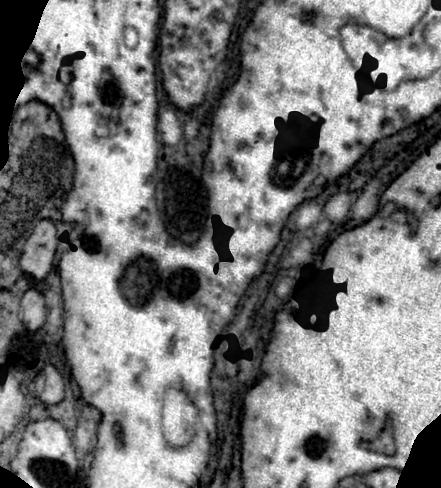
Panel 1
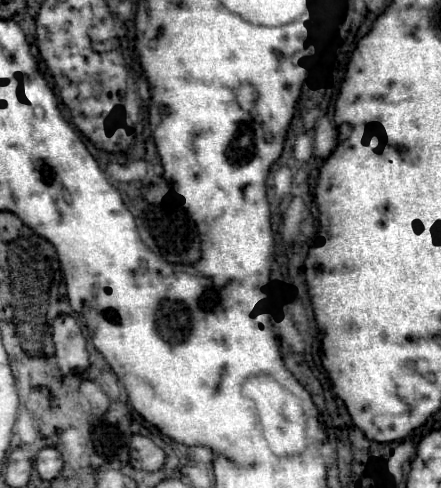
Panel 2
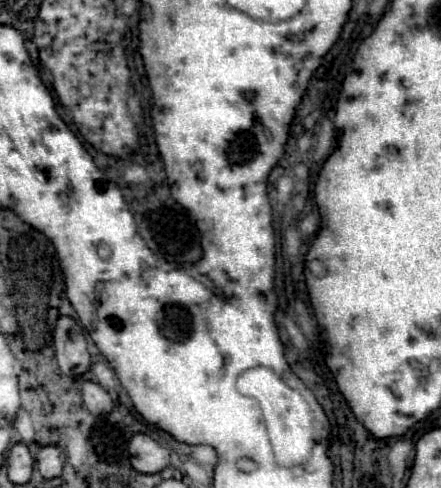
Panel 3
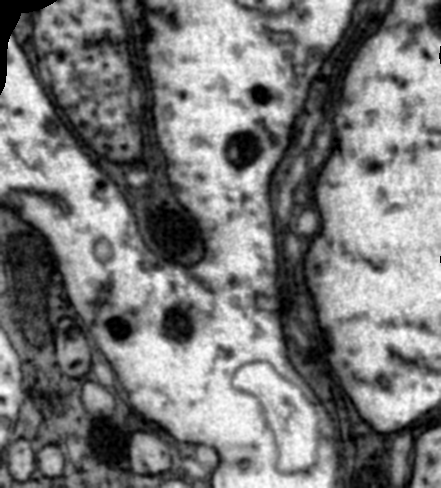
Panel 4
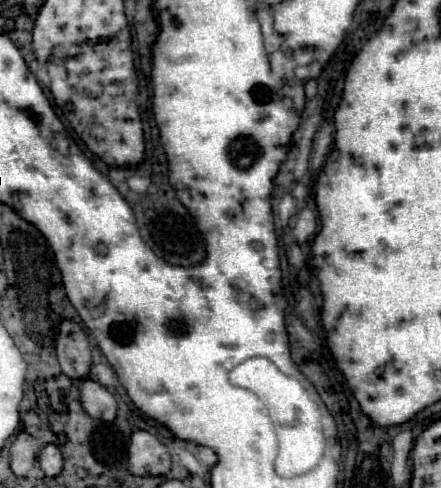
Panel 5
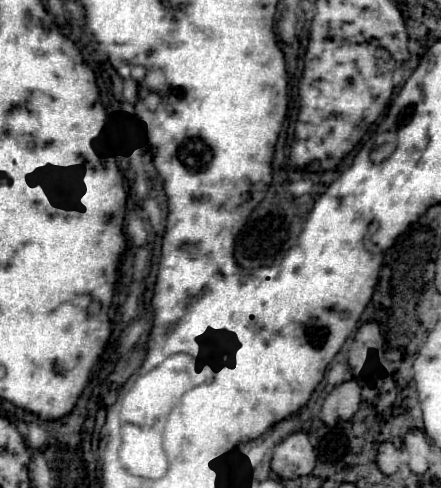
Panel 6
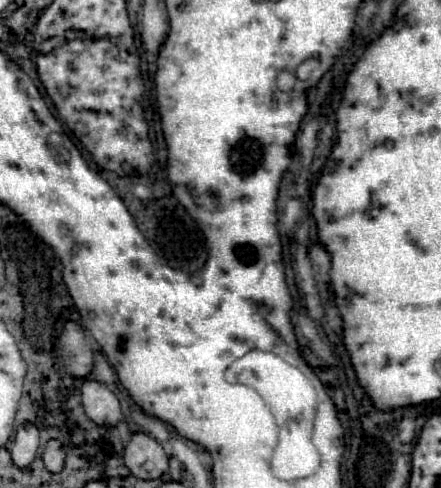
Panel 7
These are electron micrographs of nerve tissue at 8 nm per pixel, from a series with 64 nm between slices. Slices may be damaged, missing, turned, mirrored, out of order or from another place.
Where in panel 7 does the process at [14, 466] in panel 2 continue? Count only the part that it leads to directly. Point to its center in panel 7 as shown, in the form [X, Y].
[25, 448]

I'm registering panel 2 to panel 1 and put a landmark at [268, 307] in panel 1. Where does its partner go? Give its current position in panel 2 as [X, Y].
[294, 274]

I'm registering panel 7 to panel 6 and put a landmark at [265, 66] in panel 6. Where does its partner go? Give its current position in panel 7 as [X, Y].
[175, 66]

